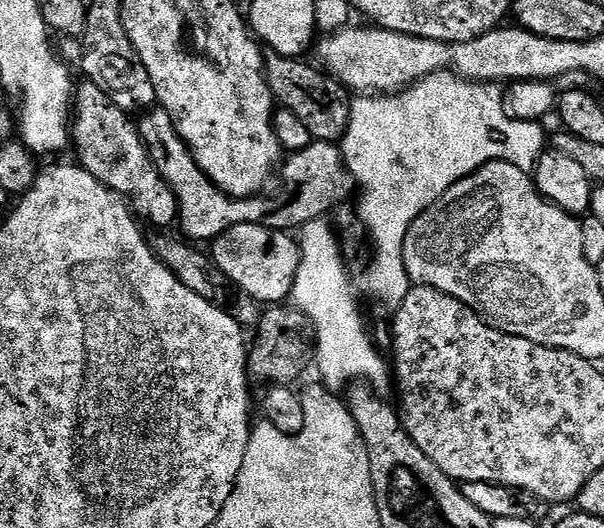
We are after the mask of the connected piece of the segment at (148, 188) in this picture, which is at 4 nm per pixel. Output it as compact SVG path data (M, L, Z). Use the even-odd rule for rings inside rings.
M88 79L76 86L71 106L71 149L77 152L76 160L99 183L114 189L125 198L142 222L150 221L157 227L169 227L178 220L177 200L159 175L151 159L145 140L141 138L138 122L121 109L95 83ZM145 220L145 221L144 221Z

